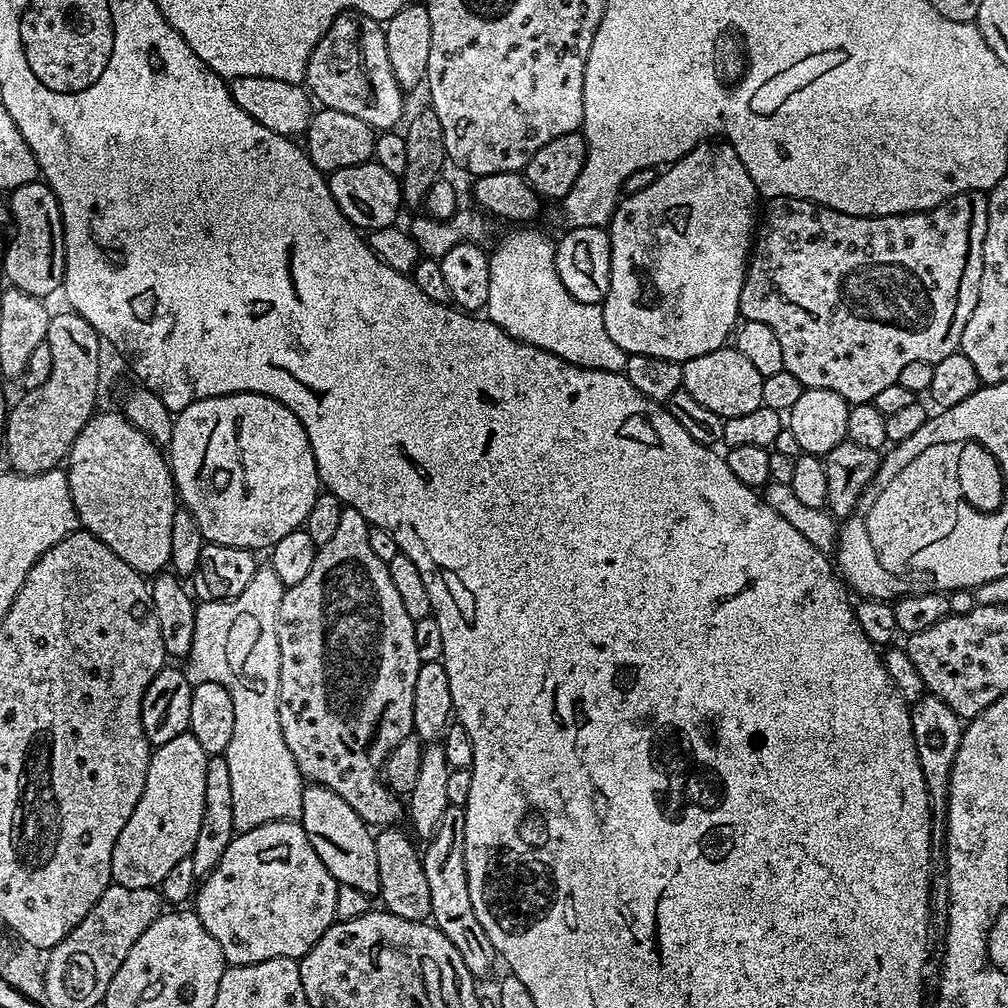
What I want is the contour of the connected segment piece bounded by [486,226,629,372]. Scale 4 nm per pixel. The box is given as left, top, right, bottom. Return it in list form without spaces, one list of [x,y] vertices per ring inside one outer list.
[[[520,226],[496,249],[491,249],[490,294],[486,309],[487,319],[503,332],[524,344],[533,344],[569,364],[607,372],[623,372],[629,353],[623,352],[606,334],[604,310],[599,304],[578,302],[562,286],[556,265],[556,244],[548,241],[532,226]]]

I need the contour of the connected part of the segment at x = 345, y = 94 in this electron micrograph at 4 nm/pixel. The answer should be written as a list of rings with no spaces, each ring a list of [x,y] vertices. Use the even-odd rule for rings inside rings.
[[[343,12],[334,18],[330,30],[322,34],[310,54],[306,84],[309,89],[320,88],[314,96],[323,107],[354,114],[354,118],[362,118],[373,130],[395,129],[396,123],[405,119],[406,92],[396,81],[396,68],[390,62],[384,28],[381,21],[360,12]]]

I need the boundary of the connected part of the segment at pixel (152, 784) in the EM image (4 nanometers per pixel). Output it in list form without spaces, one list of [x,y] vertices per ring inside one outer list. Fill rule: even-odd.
[[[181,730],[177,736],[172,736],[160,749],[153,751],[148,757],[148,773],[146,774],[146,782],[142,790],[142,798],[138,798],[138,806],[134,806],[134,814],[130,814],[130,818],[126,822],[126,826],[122,826],[122,834],[118,834],[118,842],[114,842],[114,850],[112,851],[112,879],[117,884],[126,886],[127,888],[156,888],[162,882],[162,878],[166,878],[166,873],[177,862],[182,862],[182,858],[191,856],[196,851],[196,843],[198,842],[198,829],[202,826],[202,810],[206,802],[206,766],[208,765],[210,756],[202,750],[202,745],[198,743],[198,738],[194,738],[191,732]]]

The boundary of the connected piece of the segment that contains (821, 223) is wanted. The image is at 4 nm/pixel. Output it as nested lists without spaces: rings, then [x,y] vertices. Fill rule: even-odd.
[[[959,192],[954,198],[942,202],[939,206],[931,208],[928,212],[903,212],[900,216],[851,216],[850,214],[842,214],[833,208],[827,208],[824,204],[816,204],[813,200],[799,200],[793,196],[773,196],[765,204],[768,205],[762,208],[762,215],[758,220],[758,231],[754,236],[754,247],[748,261],[748,272],[744,276],[744,285],[742,286],[742,294],[740,295],[740,316],[744,320],[766,322],[766,326],[770,326],[770,330],[774,330],[774,334],[778,334],[778,343],[782,346],[784,371],[794,374],[794,378],[798,378],[798,382],[802,382],[805,388],[834,390],[834,394],[842,394],[842,398],[848,401],[849,405],[867,404],[875,401],[878,393],[886,390],[886,386],[897,384],[896,379],[898,378],[898,374],[902,374],[902,369],[908,363],[926,362],[927,364],[934,365],[942,358],[946,358],[951,352],[959,349],[962,330],[966,330],[966,322],[970,322],[970,314],[974,314],[974,306],[978,306],[978,286],[982,282],[982,266],[984,265],[982,262],[982,250],[986,242],[986,226],[988,225],[988,198],[985,193]]]

